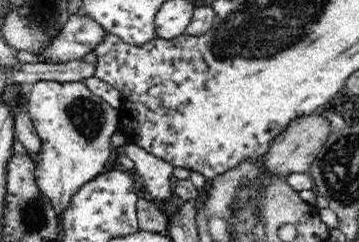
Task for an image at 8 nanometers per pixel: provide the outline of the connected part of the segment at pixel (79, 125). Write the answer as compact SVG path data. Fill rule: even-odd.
M40 80L29 85L27 100L29 114L41 142L39 151L31 154L36 164L36 186L42 196L48 199L60 223L64 210L70 206L72 196L82 185L99 176L106 168L108 160L112 158L110 138L120 128L120 114L118 109L93 94L88 85L82 81L62 83L54 80Z

